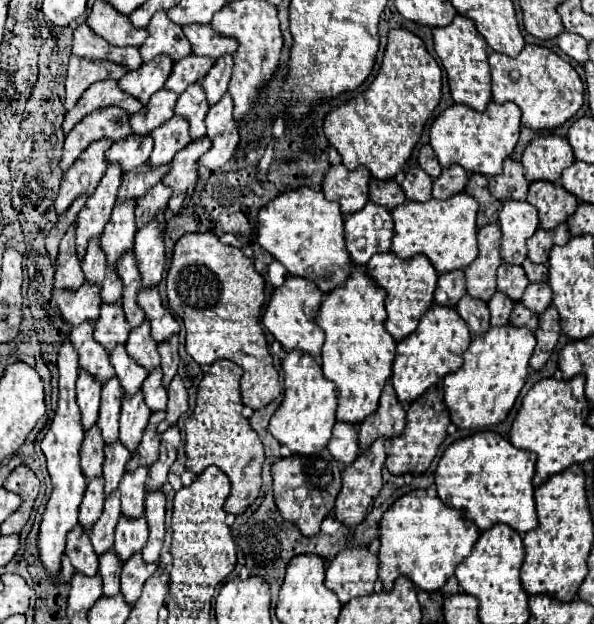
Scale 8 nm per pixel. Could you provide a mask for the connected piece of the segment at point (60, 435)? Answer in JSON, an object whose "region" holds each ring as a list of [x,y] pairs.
{"region":[[[65,340],[65,344],[59,350],[57,368],[59,368],[59,406],[57,406],[55,418],[53,418],[45,438],[41,440],[41,450],[47,458],[47,470],[49,470],[51,482],[53,482],[53,490],[51,490],[51,498],[47,502],[47,508],[45,508],[41,526],[39,526],[39,540],[37,540],[41,564],[51,578],[59,576],[59,572],[61,572],[61,558],[65,554],[65,538],[71,532],[71,528],[77,526],[79,504],[81,504],[81,498],[83,498],[85,486],[87,486],[87,480],[79,468],[79,448],[83,442],[81,416],[79,416],[77,398],[75,398],[75,380],[79,374],[79,366],[77,366],[77,354],[69,340]]]}

